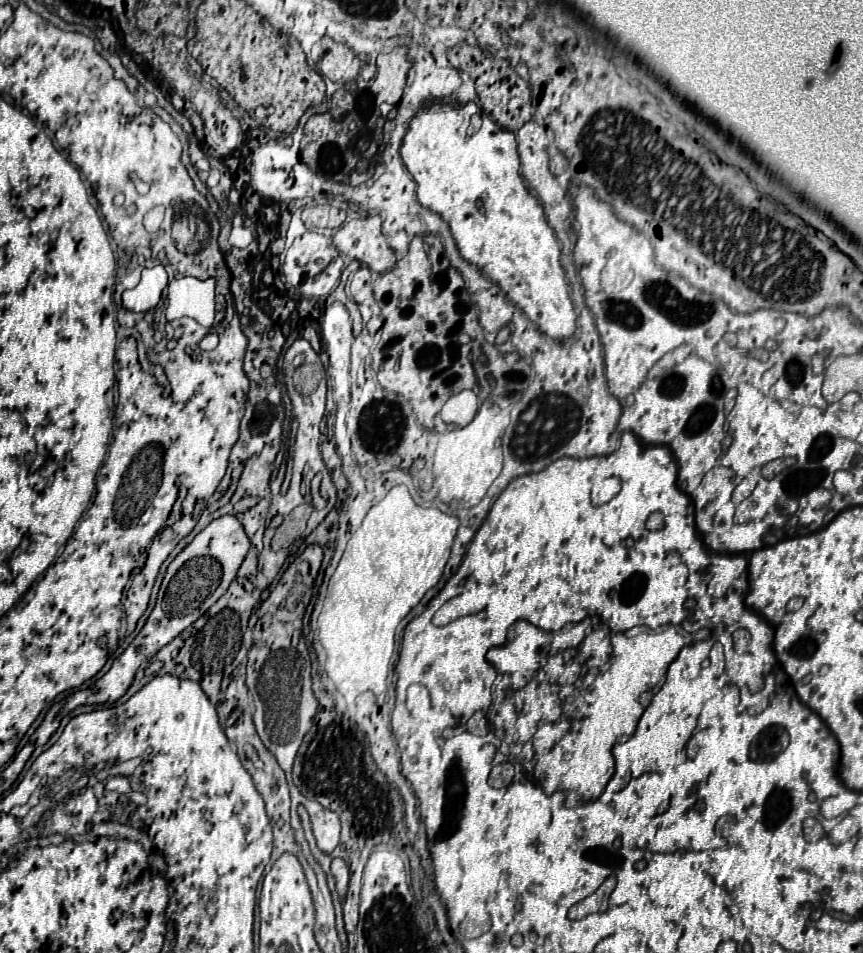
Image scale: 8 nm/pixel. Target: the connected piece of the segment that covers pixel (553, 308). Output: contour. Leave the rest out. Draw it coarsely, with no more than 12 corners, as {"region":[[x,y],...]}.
{"region":[[474,102],[400,154],[460,254],[552,340],[578,316],[514,132]]}

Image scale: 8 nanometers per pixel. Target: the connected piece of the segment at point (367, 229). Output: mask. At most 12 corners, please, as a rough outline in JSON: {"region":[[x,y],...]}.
{"region":[[380,216],[344,222],[334,246],[378,274],[396,266]]}

